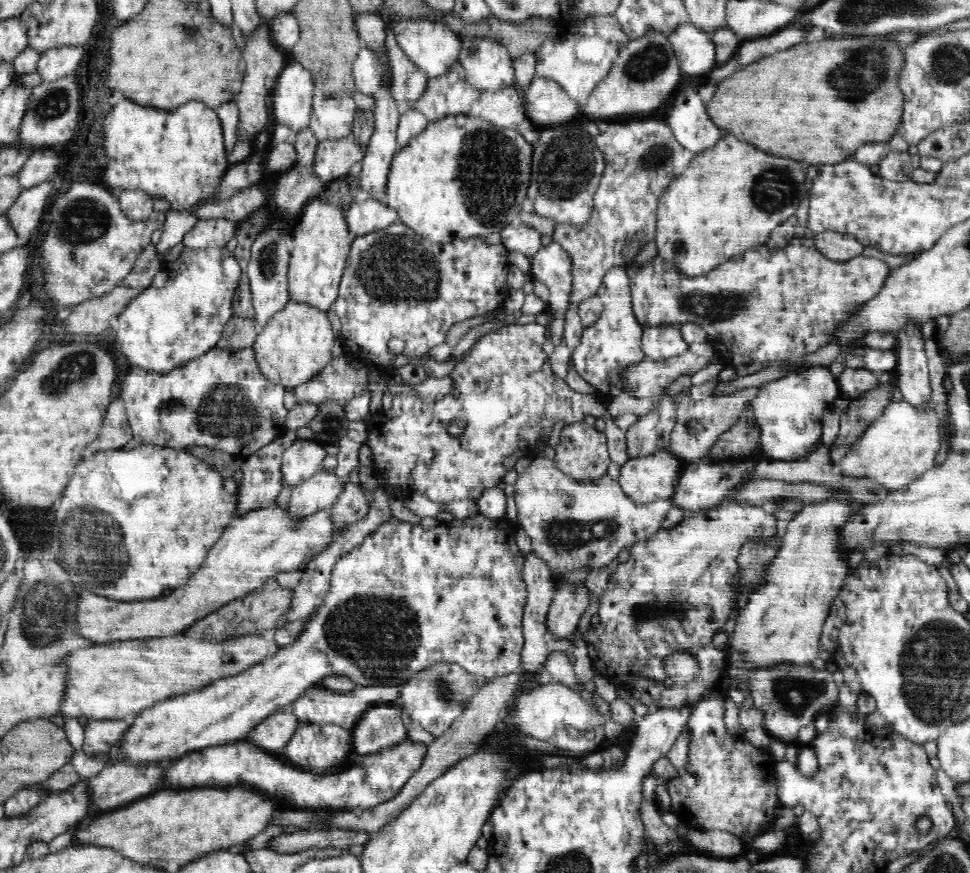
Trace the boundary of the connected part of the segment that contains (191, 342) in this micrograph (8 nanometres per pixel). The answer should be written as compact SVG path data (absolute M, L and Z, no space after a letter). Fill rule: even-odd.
M216 248L203 251L184 249L176 261L166 260L160 265L152 274L148 286L125 306L114 322L114 340L132 365L158 372L166 372L170 368L186 364L194 357L202 356L204 352L217 346L225 324L233 315L232 296L240 276L240 265L233 252Z

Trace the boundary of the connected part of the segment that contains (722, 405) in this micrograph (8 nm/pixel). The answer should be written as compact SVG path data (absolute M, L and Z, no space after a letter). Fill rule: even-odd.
M684 372L668 385L669 396L681 396L677 400L678 410L676 410L674 430L670 433L669 450L682 461L683 465L695 463L706 456L706 452L712 448L718 437L736 422L744 404L752 401L762 388L762 384L754 384L754 386L746 386L730 395L710 396L692 402L690 399L691 380L692 373Z

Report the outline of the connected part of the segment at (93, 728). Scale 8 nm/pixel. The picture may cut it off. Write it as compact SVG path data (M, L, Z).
M88 719L82 749L90 756L98 752L108 753L115 740L120 738L128 724L124 719Z

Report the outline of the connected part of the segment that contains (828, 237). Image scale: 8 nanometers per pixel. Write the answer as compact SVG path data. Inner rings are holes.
M821 231L813 238L816 247L824 256L831 257L832 260L848 260L855 256L862 255L864 245L853 235L840 233L837 231Z

